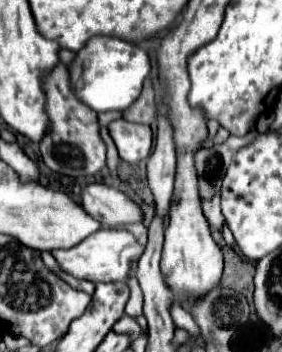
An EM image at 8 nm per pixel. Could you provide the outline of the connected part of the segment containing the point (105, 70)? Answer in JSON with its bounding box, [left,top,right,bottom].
[71,38,151,112]

